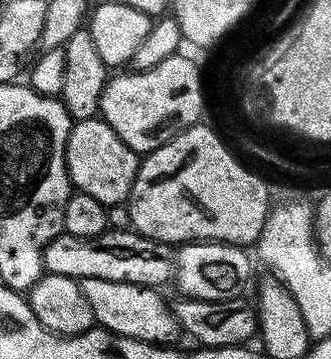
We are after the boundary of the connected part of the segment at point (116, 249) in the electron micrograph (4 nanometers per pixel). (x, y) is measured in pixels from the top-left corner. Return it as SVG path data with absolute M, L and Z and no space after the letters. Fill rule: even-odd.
M65 231L58 234L56 239L48 243L42 252L43 270L52 275L68 275L81 283L84 279L116 279L120 283L136 283L151 287L162 287L165 281L169 282L174 276L174 259L176 253L169 245L161 241L153 241L141 237L133 231L105 231L98 237L77 237Z

